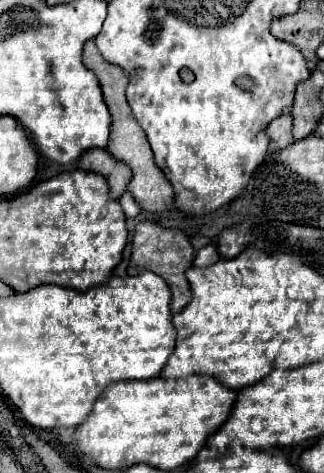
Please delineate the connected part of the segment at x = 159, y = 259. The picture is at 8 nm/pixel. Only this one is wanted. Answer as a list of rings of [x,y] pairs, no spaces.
[[[151,221],[137,223],[129,265],[131,267],[127,267],[127,275],[139,275],[143,271],[153,271],[167,281],[167,285],[171,289],[171,311],[173,313],[179,313],[189,303],[189,283],[185,277],[185,269],[189,269],[193,265],[193,245],[183,231],[165,229]]]

